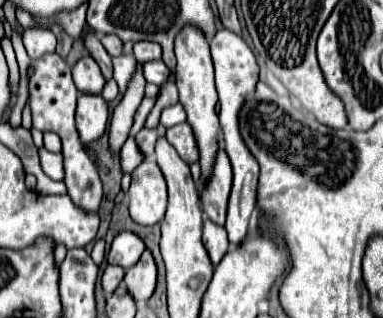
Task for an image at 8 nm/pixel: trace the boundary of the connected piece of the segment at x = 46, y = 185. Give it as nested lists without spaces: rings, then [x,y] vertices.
[[[43,170],[39,174],[35,174],[35,178],[37,179],[35,192],[39,192],[41,195],[61,195],[67,192],[63,182],[53,182],[53,180],[45,176]]]

